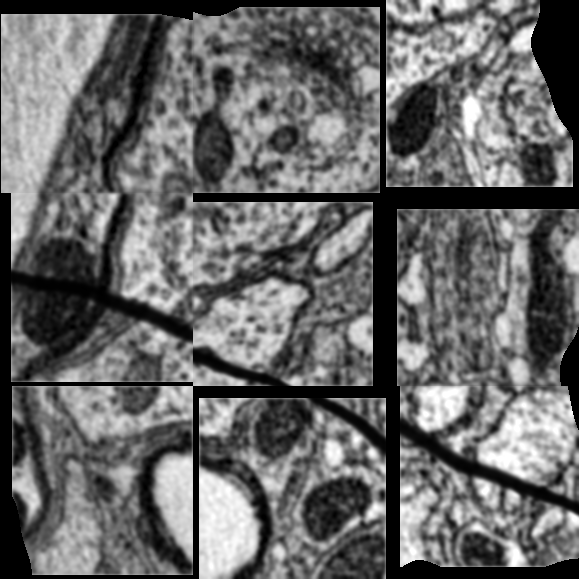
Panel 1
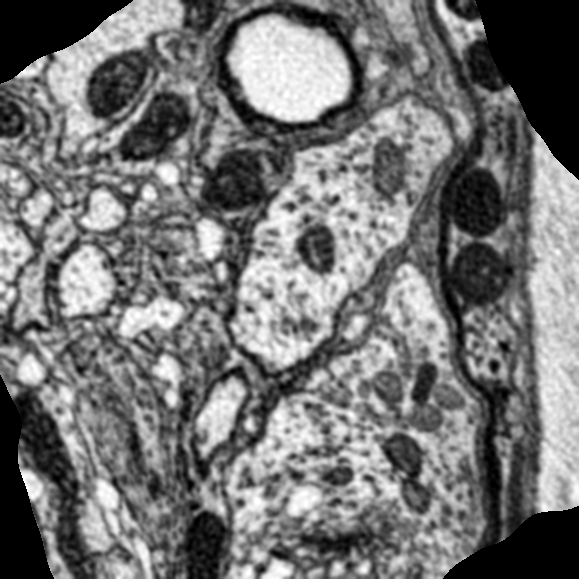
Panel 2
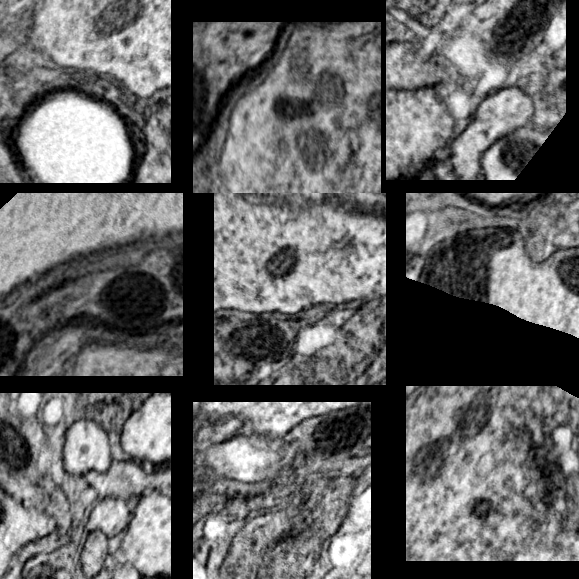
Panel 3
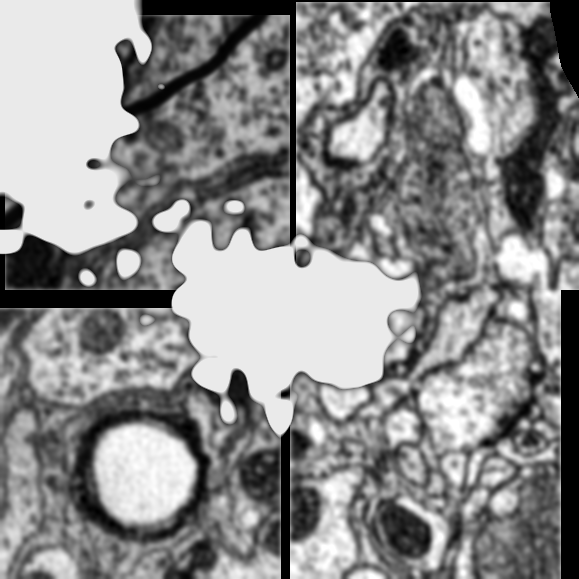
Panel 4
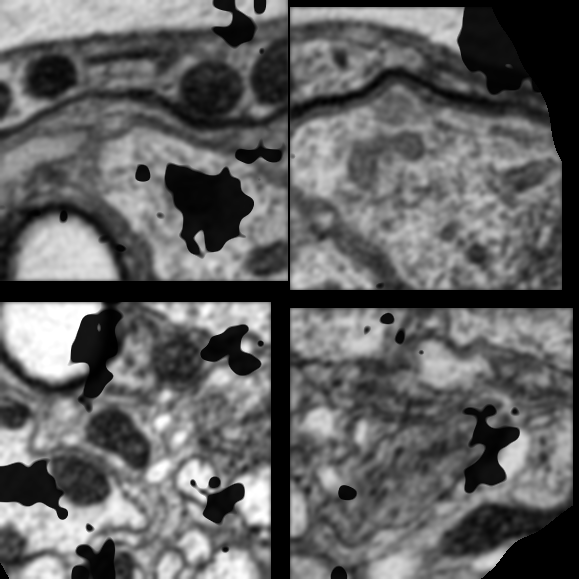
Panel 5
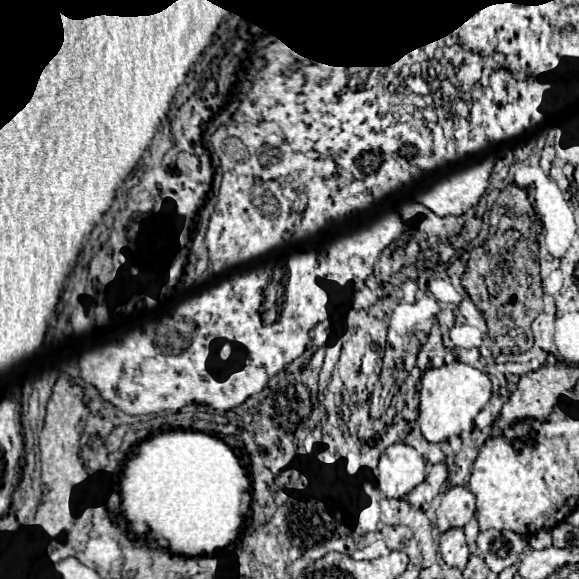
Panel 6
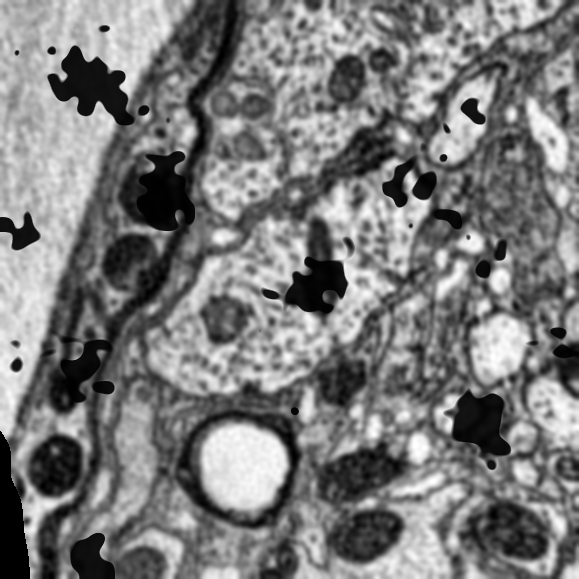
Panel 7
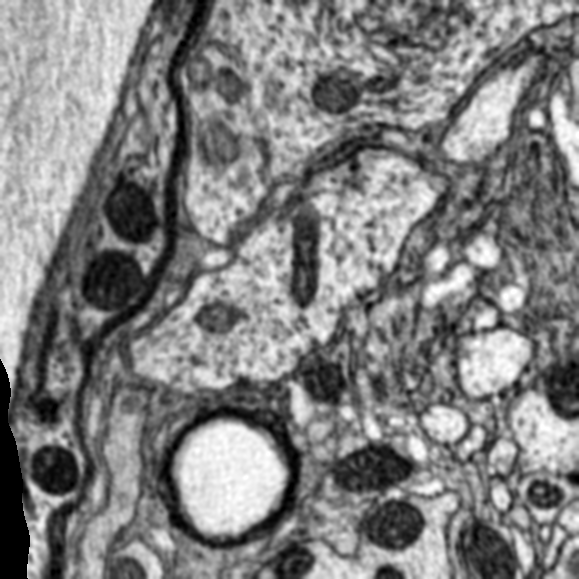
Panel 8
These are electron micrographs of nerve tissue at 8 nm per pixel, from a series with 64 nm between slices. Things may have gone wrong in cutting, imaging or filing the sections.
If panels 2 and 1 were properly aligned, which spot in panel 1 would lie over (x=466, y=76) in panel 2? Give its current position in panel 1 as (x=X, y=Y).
(x=27, y=434)

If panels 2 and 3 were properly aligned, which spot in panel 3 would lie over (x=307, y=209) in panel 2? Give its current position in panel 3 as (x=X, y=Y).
(x=253, y=286)

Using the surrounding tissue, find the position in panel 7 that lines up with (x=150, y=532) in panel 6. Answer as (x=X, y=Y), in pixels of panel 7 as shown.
(x=216, y=503)

